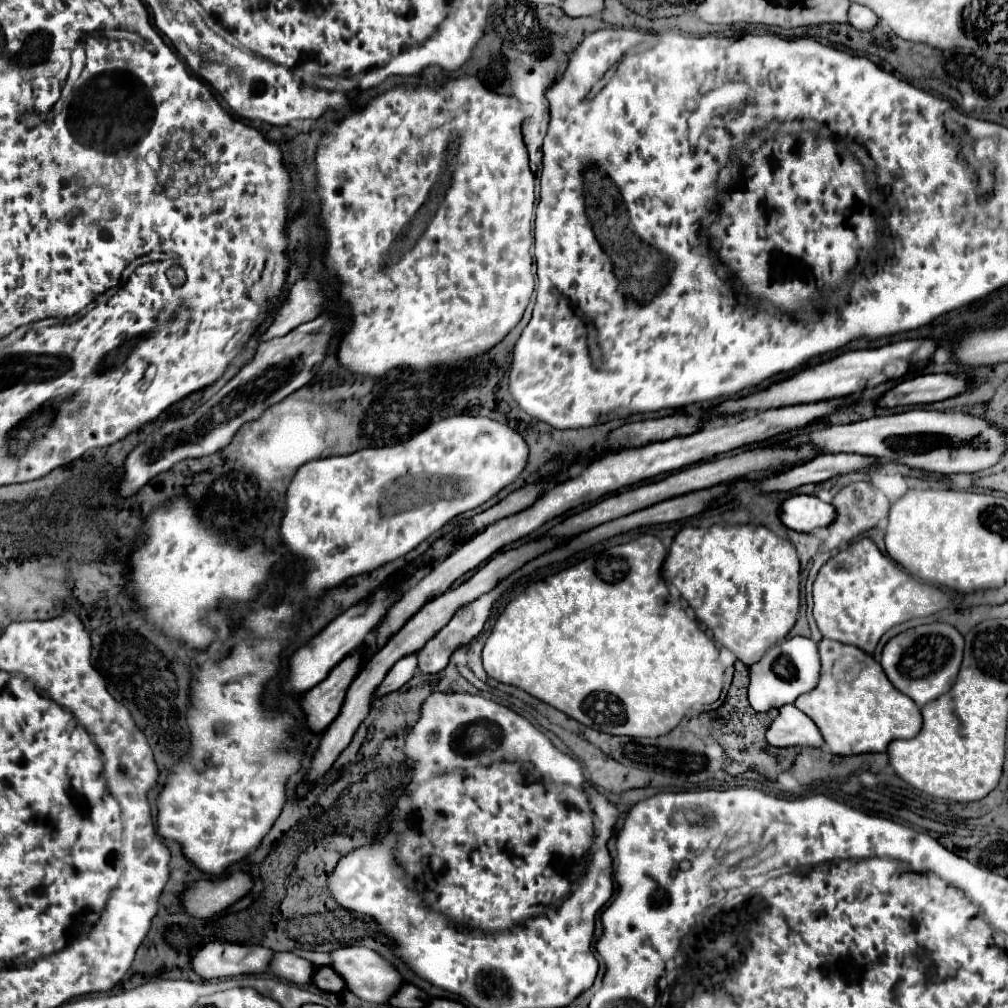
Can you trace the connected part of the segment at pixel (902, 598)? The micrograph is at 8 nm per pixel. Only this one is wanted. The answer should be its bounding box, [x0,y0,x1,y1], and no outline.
[813,539,949,655]

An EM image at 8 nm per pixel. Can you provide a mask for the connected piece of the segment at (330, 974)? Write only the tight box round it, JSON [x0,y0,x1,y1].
[313,967,345,993]

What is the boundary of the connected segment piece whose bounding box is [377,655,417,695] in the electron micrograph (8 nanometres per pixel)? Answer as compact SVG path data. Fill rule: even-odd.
M407 655L399 659L391 669L389 675L381 681L381 687L377 687L377 695L387 695L389 691L397 691L401 685L405 685L417 671L417 659L415 655Z

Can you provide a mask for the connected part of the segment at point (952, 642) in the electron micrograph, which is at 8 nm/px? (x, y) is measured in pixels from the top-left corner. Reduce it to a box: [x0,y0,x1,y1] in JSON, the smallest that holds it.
[881,623,963,707]

